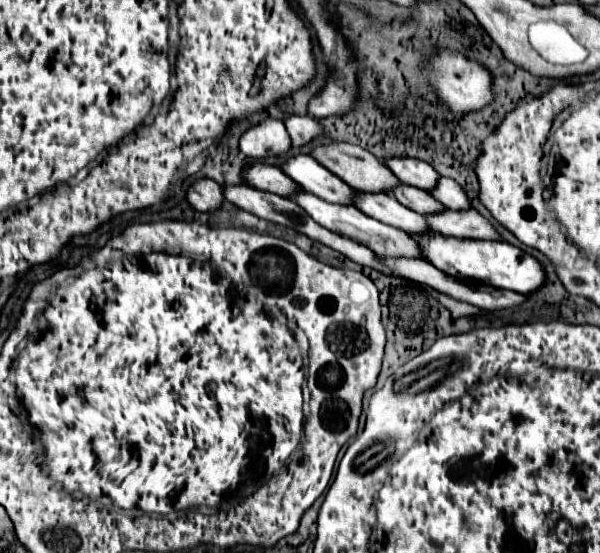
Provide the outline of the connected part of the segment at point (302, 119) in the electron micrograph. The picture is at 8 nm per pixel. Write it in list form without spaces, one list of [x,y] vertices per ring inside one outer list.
[[[292,114],[284,120],[284,124],[286,124],[286,130],[292,136],[292,144],[296,148],[306,146],[320,136],[326,136],[326,132],[322,132],[322,124],[318,124],[318,120],[310,118],[310,116]]]

